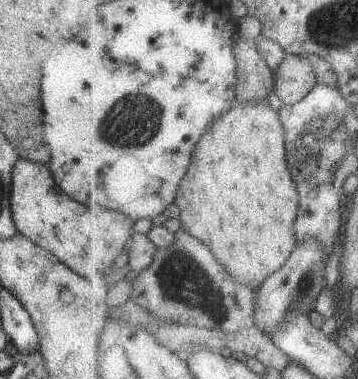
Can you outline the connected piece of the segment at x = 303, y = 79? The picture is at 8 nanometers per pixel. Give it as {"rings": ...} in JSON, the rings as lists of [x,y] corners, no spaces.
{"rings":[[[289,54],[277,71],[276,93],[284,105],[303,101],[320,82],[314,63],[301,54]]]}

